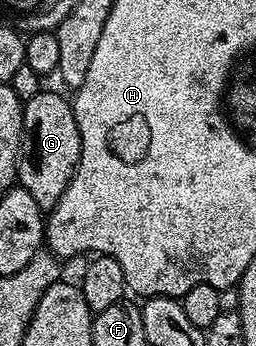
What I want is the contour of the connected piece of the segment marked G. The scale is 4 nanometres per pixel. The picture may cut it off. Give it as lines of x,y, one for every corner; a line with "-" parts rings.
42,89
34,97
23,100
23,105
24,132
20,138
20,157
16,164
16,178
19,186
24,187
26,193
34,197
34,201
38,201
40,210
47,213
54,205
58,205
62,193
66,193
66,185
70,185
78,169
78,161
82,153
82,137
78,133
78,121
72,111
72,103
64,100
58,92

